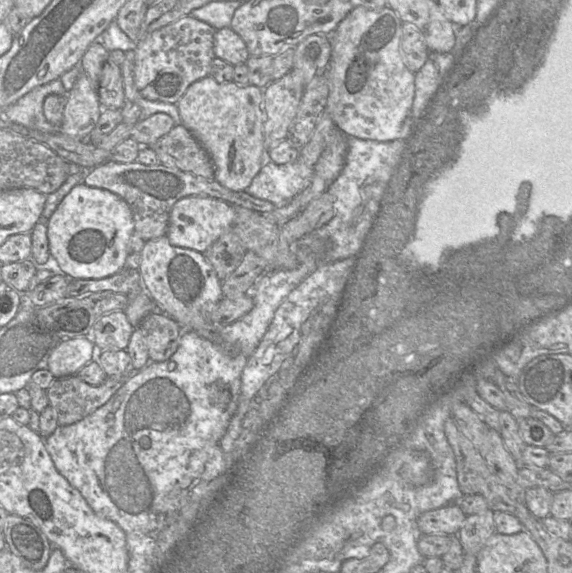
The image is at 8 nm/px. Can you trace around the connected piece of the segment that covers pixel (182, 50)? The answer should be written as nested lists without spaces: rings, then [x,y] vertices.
[[[193,16],[180,19],[149,33],[134,48],[134,84],[140,94],[154,101],[175,103],[195,81],[209,76],[216,29]]]

